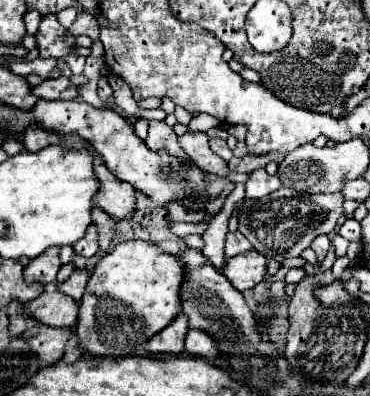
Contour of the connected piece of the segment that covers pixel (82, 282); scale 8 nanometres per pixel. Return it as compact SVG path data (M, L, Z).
M75 269L67 281L63 283L55 283L57 291L73 297L75 301L81 301L81 295L85 291L85 285L87 285L87 279L89 279L89 273L85 269Z

